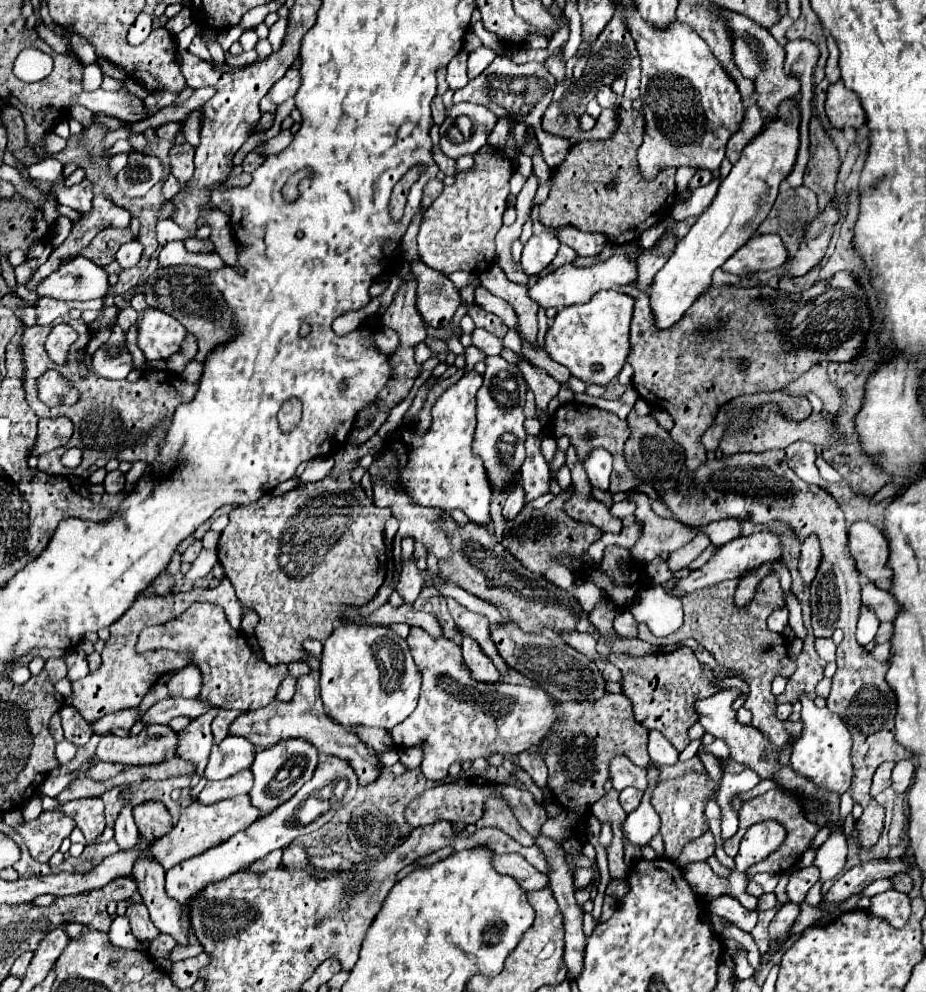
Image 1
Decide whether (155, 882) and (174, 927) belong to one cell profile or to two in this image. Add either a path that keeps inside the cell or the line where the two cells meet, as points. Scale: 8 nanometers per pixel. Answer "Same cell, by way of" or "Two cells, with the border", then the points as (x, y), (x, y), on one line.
Same cell, by way of (167, 904)

